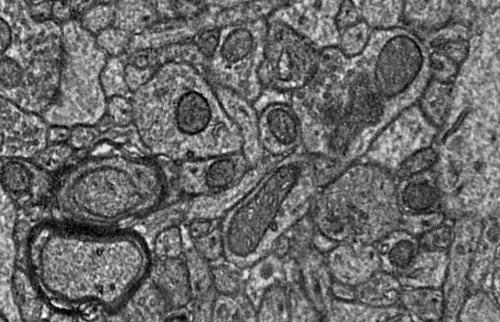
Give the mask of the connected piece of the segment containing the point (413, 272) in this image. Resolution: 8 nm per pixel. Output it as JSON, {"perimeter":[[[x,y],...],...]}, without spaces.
{"perimeter":[[[421,250],[406,270],[394,276],[404,289],[441,289],[448,264],[446,250]]]}

